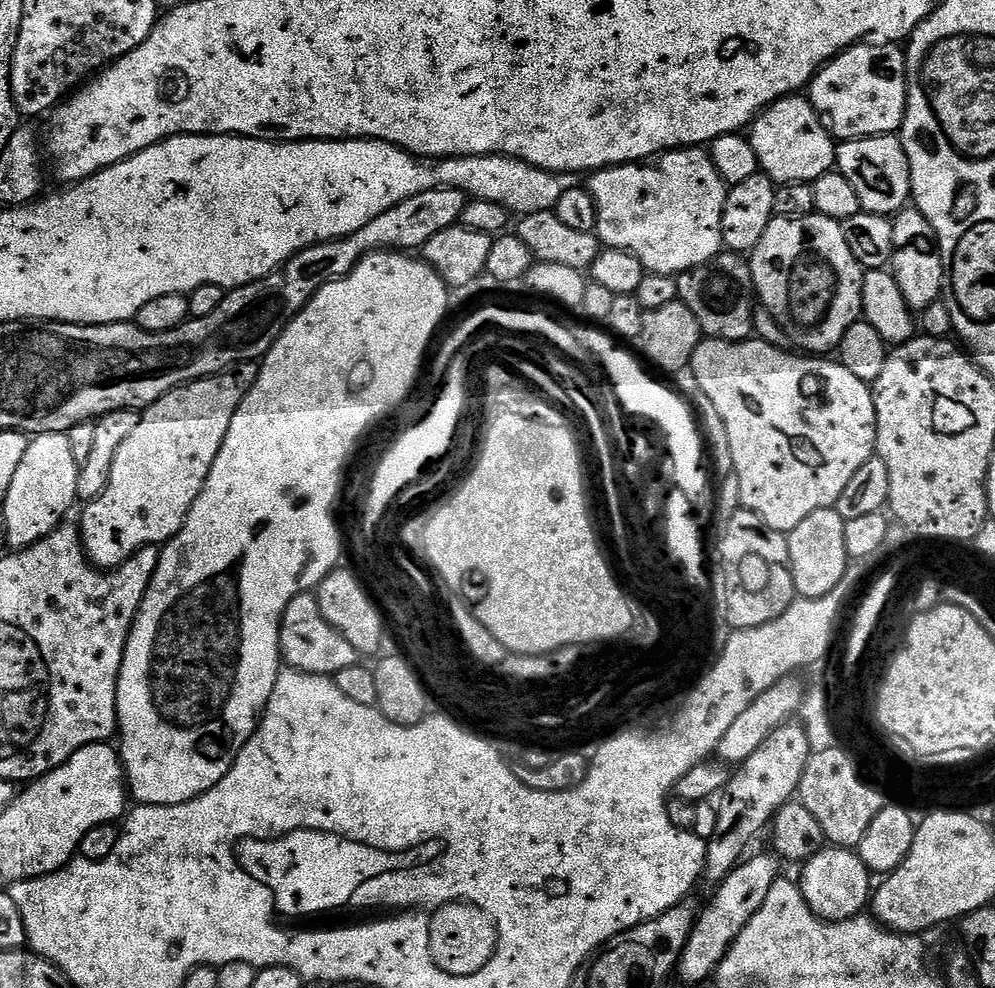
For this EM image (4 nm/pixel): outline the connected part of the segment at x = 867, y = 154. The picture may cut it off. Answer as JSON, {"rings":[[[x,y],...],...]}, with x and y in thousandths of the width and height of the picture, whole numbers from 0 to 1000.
{"rings":[[[904,137],[875,138],[847,143],[840,151],[839,169],[858,190],[867,214],[895,220],[914,205],[917,196],[915,168]]]}

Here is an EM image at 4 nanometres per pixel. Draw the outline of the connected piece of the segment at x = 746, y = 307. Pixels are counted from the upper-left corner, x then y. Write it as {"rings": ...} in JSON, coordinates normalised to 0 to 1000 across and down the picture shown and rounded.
{"rings":[[[725,254],[714,265],[678,280],[680,301],[693,310],[709,341],[718,344],[750,344],[758,336],[756,272],[747,258]]]}

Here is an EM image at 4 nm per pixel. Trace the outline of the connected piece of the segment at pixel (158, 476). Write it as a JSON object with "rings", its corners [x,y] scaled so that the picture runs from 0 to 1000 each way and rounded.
{"rings":[[[260,367],[239,368],[232,374],[173,393],[163,404],[144,414],[139,432],[123,451],[119,451],[119,460],[115,460],[115,472],[107,496],[83,511],[78,537],[89,571],[101,577],[112,577],[126,571],[139,557],[164,553],[180,540],[199,500],[203,500],[211,472],[215,472],[215,464],[219,464],[219,455],[223,455],[227,435],[231,435],[235,419],[260,377]]]}

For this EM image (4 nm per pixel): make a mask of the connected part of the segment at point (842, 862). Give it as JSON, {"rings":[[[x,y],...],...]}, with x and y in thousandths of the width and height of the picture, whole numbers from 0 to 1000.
{"rings":[[[829,856],[817,864],[807,879],[808,884],[805,885],[804,891],[802,890],[802,898],[812,920],[824,930],[833,933],[853,931],[856,927],[865,926],[873,918],[878,891],[871,877],[866,872],[863,861]]]}

